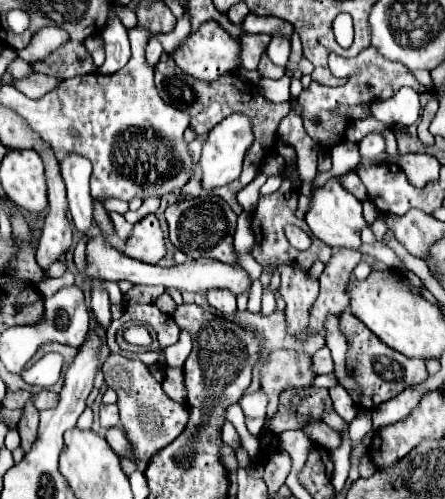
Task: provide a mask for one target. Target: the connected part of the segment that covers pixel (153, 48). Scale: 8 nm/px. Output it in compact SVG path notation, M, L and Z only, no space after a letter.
M151 39L151 41L149 41L149 45L147 45L147 53L145 53L147 63L149 63L151 67L155 67L155 63L157 63L157 61L159 61L159 57L161 57L161 53L163 53L161 43L159 43L157 39Z

